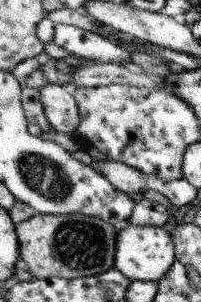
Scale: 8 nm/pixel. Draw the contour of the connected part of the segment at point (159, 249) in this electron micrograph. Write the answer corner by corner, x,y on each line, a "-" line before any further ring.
129,223
126,228
120,230
117,237
114,267
132,281
158,282
174,265
174,242
173,236
169,236
167,230
163,228
137,226

